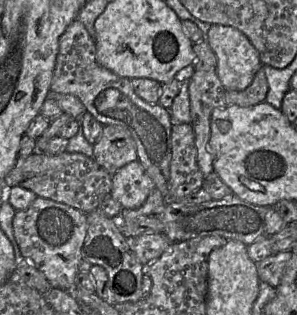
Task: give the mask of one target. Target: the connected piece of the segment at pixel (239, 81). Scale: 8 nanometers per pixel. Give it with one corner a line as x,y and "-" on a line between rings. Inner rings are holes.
211,24
206,40
216,55
216,72
225,89
246,89
263,65
247,36
232,26

